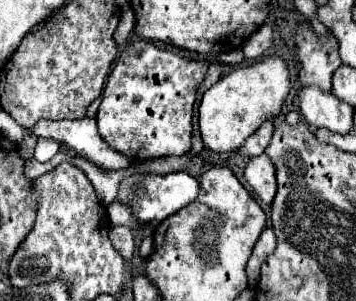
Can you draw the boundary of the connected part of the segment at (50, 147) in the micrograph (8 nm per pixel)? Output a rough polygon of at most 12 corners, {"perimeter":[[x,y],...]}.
{"perimeter":[[38,139],[34,159],[46,163],[58,153],[58,143]]}

